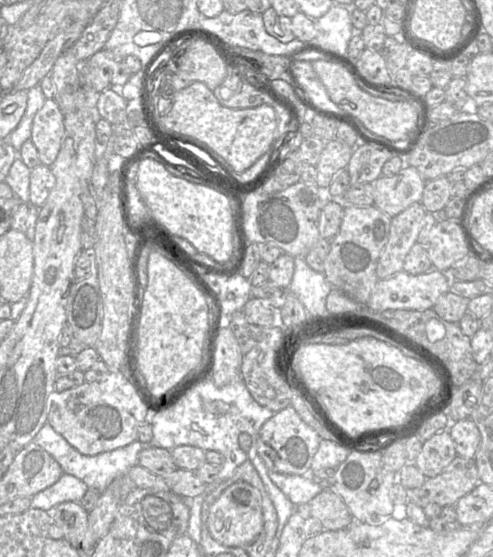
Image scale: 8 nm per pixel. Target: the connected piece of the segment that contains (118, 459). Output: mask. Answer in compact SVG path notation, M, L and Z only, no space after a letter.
M47 422L33 438L32 443L40 446L50 454L59 463L63 473L79 478L89 488L95 489L100 493L102 493L114 479L128 475L128 471L131 467L139 465L139 453L144 449L151 448L150 442L142 443L134 441L121 448L99 453L94 456L86 456L74 449L61 435L56 433Z

